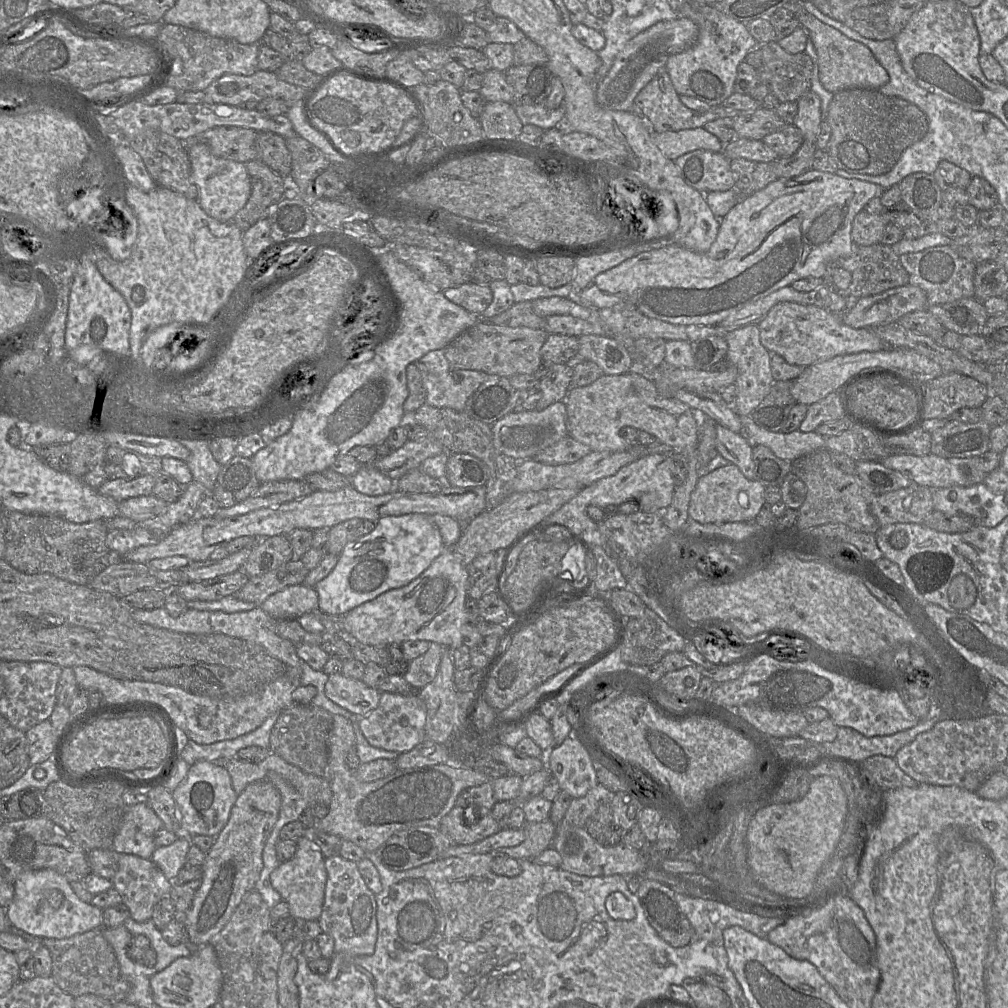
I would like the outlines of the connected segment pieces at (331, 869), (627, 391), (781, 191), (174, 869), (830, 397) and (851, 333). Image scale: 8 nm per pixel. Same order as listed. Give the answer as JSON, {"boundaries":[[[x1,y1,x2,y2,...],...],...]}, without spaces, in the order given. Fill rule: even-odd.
{"boundaries":[[[337,855,326,858,324,865,327,881,324,904,318,919,322,932,334,939,336,954,372,955,375,951,378,934,377,904,374,893,367,887,357,863]],[[635,359,634,364,632,365,629,372,625,374,620,375,606,375,603,374,601,377,599,377,597,380,595,380,593,383,583,386,583,387,577,387,570,389,568,392,568,395,566,396,566,406,567,406,567,429,568,429,568,435,572,438,578,440,579,442,588,445,592,451,609,451,609,452,622,452,626,451,630,448,632,448,634,445,637,445,637,443,630,443,627,440,625,440,620,435,620,430,623,427,634,427,640,431,646,431,653,435,657,441,649,446,641,446,646,448,646,453,655,453,655,452,682,452,686,455,686,452,693,452,697,446,698,446,698,439,699,439,699,415,690,408,687,404,683,403,679,399,670,396,665,397,661,395,656,387,656,384,654,382,654,373,651,370,648,370,645,367,645,364,643,364,639,359]],[[813,168,802,174,790,178,778,178,765,188,755,191,745,198,740,198,728,214,720,220,720,228,716,240,706,252,700,253,689,250,679,245,668,245,663,248,650,250,629,258,619,265,600,273,593,282,581,291,575,292,574,298,579,302,598,309,611,308,616,305,633,305,647,317,662,320,677,325,719,325,730,315,735,314,745,306,773,293,774,291,790,286,793,282,807,277,823,278,824,286,831,285,830,266,835,261,849,257,855,244,852,240,852,223,854,217,864,210,867,203,875,197,880,197,885,191,881,186,861,181,858,179,846,179,834,173,818,171]],[[189,835,180,836,174,843,155,849,151,860,171,881,175,881,185,865,186,855,191,846]],[[839,390,828,394,822,400,807,407,806,417,799,427,802,432,816,431,819,425,844,417]],[[781,302,772,307,758,328,761,343,770,353,780,355,789,364,804,367,836,356,877,352,889,347,873,329,847,326,840,314,795,302]]]}

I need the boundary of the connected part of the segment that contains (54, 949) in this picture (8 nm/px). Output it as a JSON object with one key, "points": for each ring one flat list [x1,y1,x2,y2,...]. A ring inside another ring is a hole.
{"points":[[103,928,93,929,69,938,42,938,52,958,52,973,57,985,74,998,94,994,111,1001,125,1001,129,982,122,976,116,954,103,934]]}

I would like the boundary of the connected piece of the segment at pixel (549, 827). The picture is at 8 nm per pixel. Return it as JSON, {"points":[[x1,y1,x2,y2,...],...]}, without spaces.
{"points":[[550,820,526,823,526,839,513,847,499,848,490,852,495,856,509,856,517,860,534,859,552,845,556,835,556,825]]}

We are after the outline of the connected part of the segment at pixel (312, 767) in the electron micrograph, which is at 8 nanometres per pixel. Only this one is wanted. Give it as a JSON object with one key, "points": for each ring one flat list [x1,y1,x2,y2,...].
{"points":[[294,703,280,712,270,734,269,749,302,771,323,777,328,763,328,735,332,725,333,715,327,710,311,704]]}

